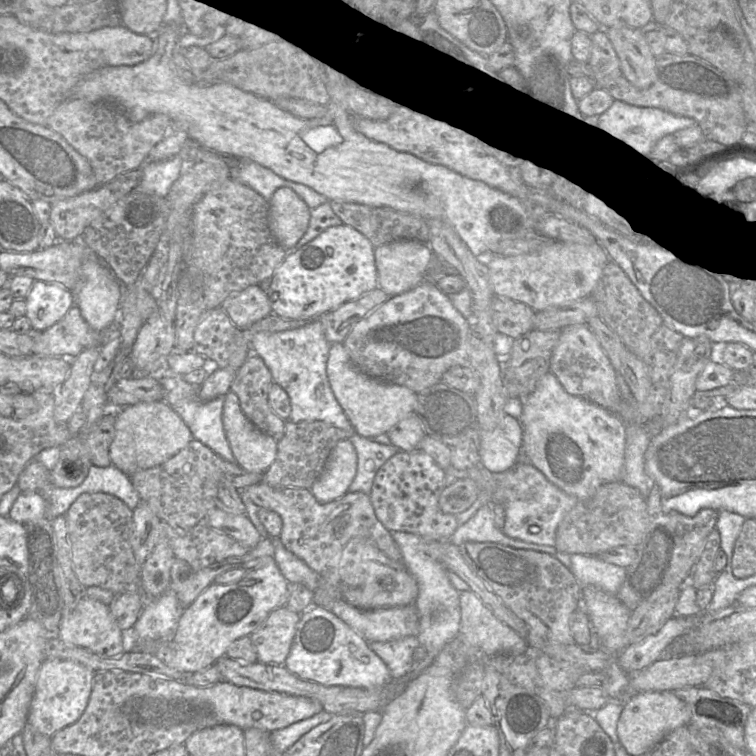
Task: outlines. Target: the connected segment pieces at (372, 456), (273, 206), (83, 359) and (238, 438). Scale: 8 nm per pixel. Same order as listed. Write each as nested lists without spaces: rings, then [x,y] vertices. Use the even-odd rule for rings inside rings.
[[[387,433],[373,438],[353,434],[349,440],[357,453],[357,472],[349,487],[349,492],[363,492],[369,496],[379,468],[401,450],[391,444]]]
[[[288,187],[278,188],[269,204],[269,225],[273,237],[284,249],[294,247],[308,228],[310,207]]]
[[[91,347],[85,348],[76,357],[70,355],[61,357],[71,360],[71,368],[66,380],[53,392],[55,396],[54,417],[58,423],[67,424],[72,415],[82,407],[99,352],[100,347]]]
[[[229,392],[223,397],[222,421],[225,435],[236,459],[236,463],[244,470],[254,473],[264,473],[277,456],[277,441],[260,431],[244,414],[238,396]]]

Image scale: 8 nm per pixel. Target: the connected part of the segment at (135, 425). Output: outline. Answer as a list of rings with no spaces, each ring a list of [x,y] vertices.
[[[164,401],[137,403],[119,410],[114,424],[113,441],[109,448],[109,456],[113,466],[131,476],[137,471],[163,464],[185,448],[194,437],[181,417]]]

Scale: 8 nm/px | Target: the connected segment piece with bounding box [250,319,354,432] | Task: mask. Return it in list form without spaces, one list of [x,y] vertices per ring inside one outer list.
[[[314,319],[306,325],[280,331],[280,332],[260,332],[253,336],[251,348],[265,363],[270,370],[274,383],[282,387],[289,396],[291,413],[289,421],[293,423],[302,421],[323,421],[337,428],[354,432],[353,427],[338,403],[328,380],[326,366],[329,356],[330,343],[327,341],[323,325],[320,319]]]

